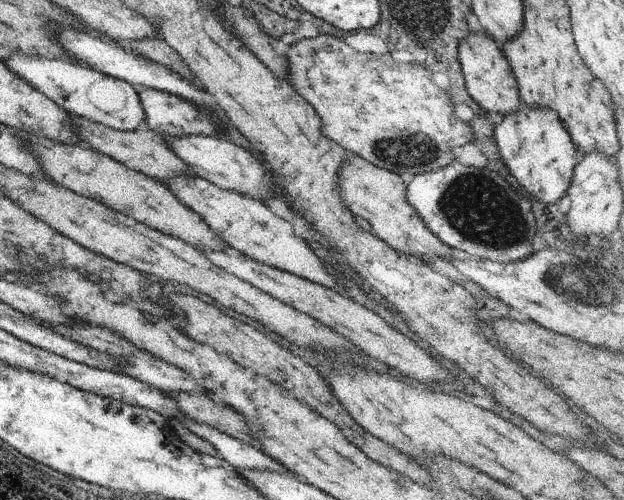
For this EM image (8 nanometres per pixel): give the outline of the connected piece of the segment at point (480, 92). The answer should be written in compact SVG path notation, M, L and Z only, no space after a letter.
M471 33L459 41L457 60L464 80L464 89L468 97L485 113L495 119L515 112L521 106L518 88L508 62L505 60L501 47L483 33Z

